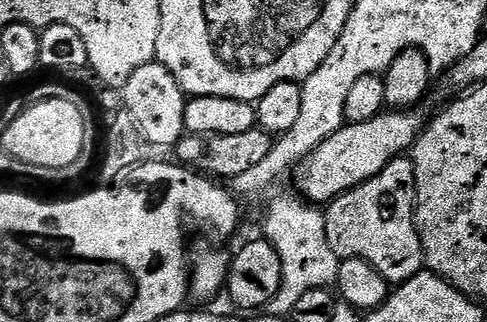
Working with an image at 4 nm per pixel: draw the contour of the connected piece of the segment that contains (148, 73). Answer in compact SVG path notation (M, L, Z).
M153 61L142 65L142 69L134 69L134 73L130 73L130 81L126 81L126 85L122 88L122 95L124 95L123 110L128 111L130 117L134 117L138 133L142 133L149 148L172 149L178 140L184 138L188 99L176 78L161 63Z

